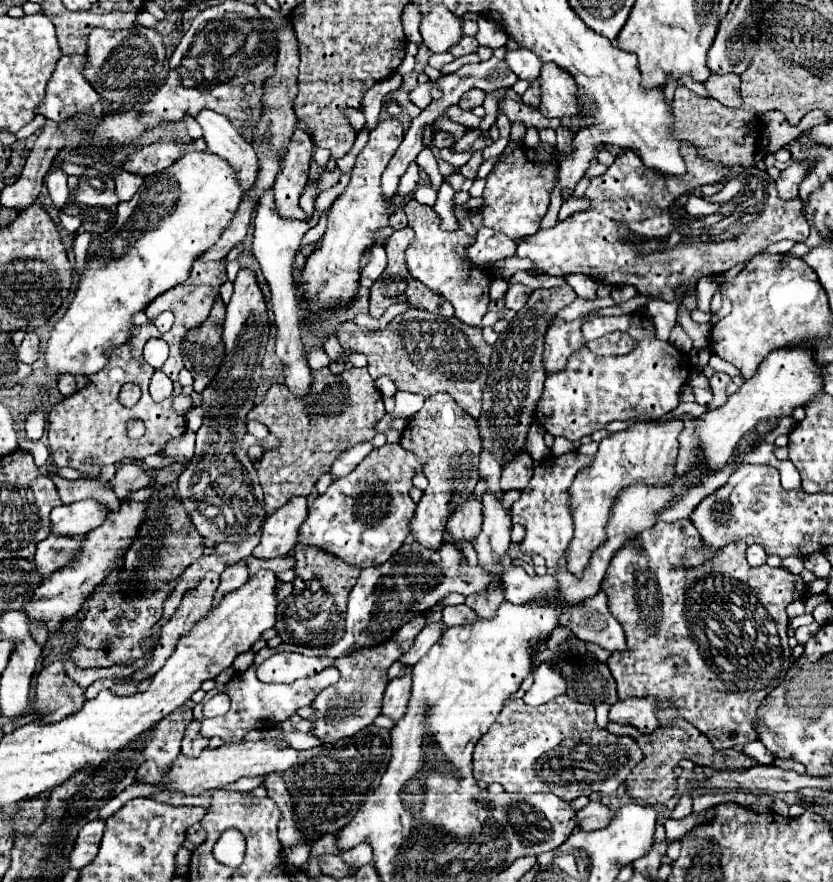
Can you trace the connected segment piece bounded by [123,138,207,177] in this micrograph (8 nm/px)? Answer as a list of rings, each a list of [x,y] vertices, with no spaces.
[[[200,138],[197,141],[189,141],[189,143],[181,143],[181,141],[155,141],[147,147],[135,149],[125,161],[123,161],[123,169],[137,175],[137,177],[147,177],[151,173],[163,171],[165,167],[169,167],[173,161],[179,159],[179,155],[187,149],[197,149],[203,151],[205,139]]]

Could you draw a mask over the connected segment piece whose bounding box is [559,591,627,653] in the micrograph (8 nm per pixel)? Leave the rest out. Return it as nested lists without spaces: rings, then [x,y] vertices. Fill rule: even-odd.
[[[603,591],[571,607],[569,611],[563,611],[563,615],[559,617],[559,625],[569,627],[581,641],[595,643],[611,653],[627,649],[623,625],[619,625],[619,621],[615,621],[615,617],[611,615]]]

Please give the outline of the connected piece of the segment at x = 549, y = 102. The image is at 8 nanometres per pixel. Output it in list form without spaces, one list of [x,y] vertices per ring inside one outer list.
[[[543,65],[537,81],[541,85],[541,115],[563,117],[577,115],[581,111],[575,81],[567,71],[561,71],[557,65]]]

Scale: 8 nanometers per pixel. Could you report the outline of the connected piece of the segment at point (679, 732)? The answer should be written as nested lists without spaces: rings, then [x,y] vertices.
[[[681,719],[673,721],[667,729],[657,727],[653,733],[639,733],[639,729],[633,729],[633,725],[615,725],[611,721],[607,723],[607,729],[615,735],[629,735],[639,743],[645,759],[643,759],[643,763],[639,763],[631,771],[631,775],[625,781],[625,787],[627,787],[629,797],[633,797],[633,799],[637,799],[639,803],[645,803],[645,805],[663,805],[667,799],[671,799],[675,795],[677,781],[675,781],[675,775],[673,775],[673,769],[683,759],[691,759],[697,765],[707,765],[707,767],[717,769],[717,771],[749,769],[749,767],[757,765],[751,757],[747,757],[747,755],[743,755],[735,749],[723,749],[723,751],[713,749],[709,739],[703,733],[699,733],[699,729],[695,729],[691,723],[681,721]]]

